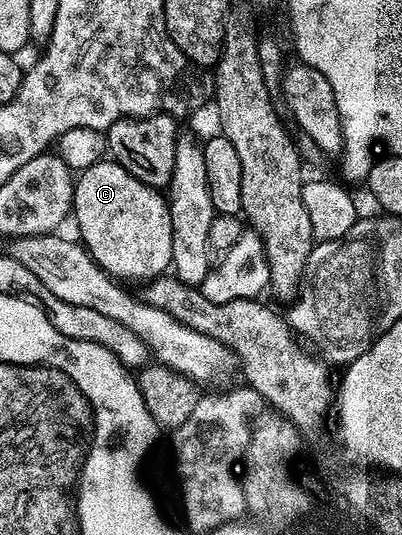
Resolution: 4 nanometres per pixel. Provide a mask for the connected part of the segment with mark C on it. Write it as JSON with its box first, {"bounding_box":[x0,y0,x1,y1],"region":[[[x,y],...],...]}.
{"bounding_box":[71,157,172,280],"region":[[[104,157],[99,163],[90,165],[89,168],[81,170],[78,178],[75,180],[72,188],[72,210],[71,214],[76,215],[76,227],[80,230],[79,238],[82,240],[88,252],[92,254],[92,259],[99,265],[103,271],[107,271],[109,275],[123,279],[149,279],[155,280],[157,277],[165,274],[164,270],[172,267],[172,226],[170,225],[170,213],[168,212],[168,200],[157,188],[148,187],[142,181],[138,181],[138,177],[134,177],[130,173],[126,173],[126,169],[122,169],[122,165],[118,165],[111,158]]]}

